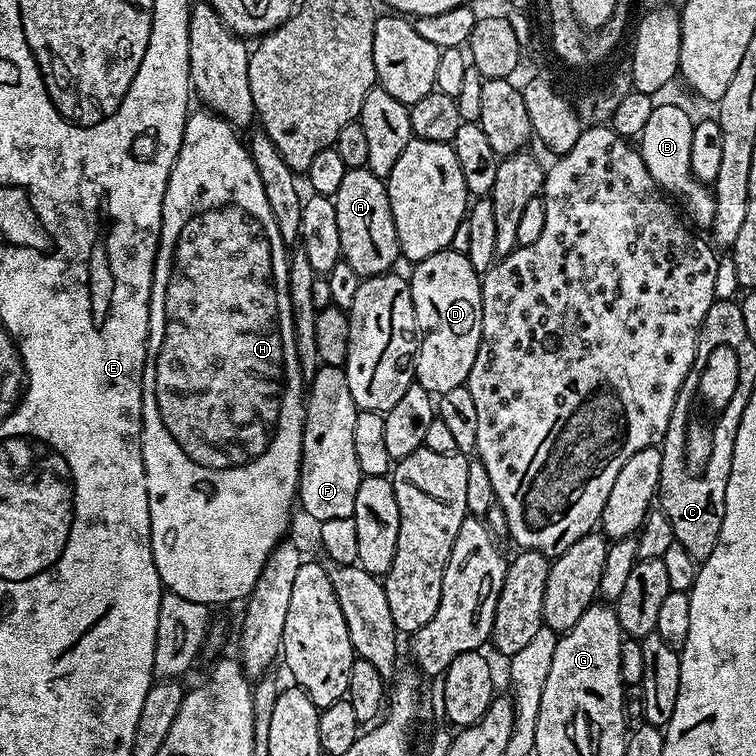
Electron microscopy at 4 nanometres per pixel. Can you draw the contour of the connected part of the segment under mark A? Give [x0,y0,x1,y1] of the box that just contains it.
[335,168,401,278]

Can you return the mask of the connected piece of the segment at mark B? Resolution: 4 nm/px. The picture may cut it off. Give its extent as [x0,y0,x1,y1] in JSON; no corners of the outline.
[638,103,714,230]

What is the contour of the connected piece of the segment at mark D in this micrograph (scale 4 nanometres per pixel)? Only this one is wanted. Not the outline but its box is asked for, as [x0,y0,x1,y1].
[412,250,482,394]

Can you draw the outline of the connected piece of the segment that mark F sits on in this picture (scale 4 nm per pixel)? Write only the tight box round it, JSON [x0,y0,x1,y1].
[298,364,362,522]

